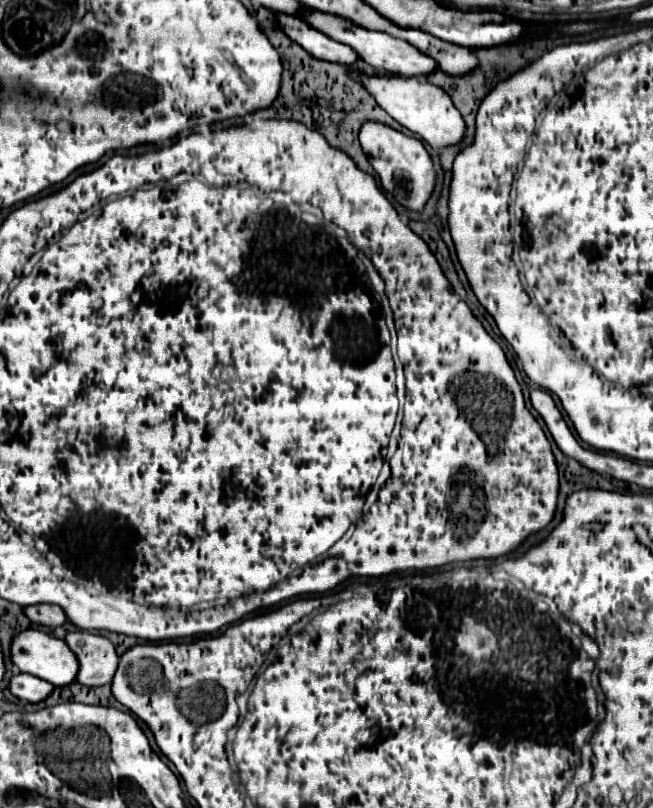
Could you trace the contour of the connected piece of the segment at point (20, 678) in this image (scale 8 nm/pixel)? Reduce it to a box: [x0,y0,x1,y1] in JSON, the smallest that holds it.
[10,673,54,703]

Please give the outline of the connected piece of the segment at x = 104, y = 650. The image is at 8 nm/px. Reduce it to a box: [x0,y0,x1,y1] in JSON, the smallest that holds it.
[66,631,118,687]

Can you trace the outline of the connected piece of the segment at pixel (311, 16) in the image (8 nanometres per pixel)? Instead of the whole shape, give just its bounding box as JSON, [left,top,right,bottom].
[300,5,438,77]

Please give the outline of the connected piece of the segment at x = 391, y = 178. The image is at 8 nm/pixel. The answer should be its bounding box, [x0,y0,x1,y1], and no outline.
[358,121,434,209]

